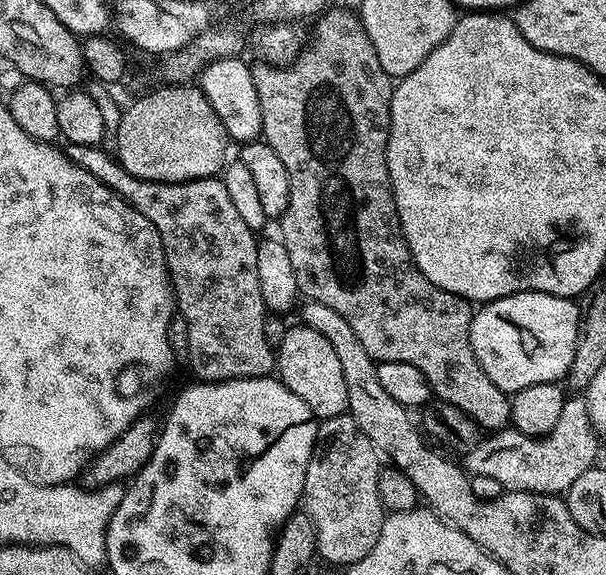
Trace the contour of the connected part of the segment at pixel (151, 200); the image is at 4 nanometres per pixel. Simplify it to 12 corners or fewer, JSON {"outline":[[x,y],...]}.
{"outline":[[64,147],[159,232],[201,382],[264,378],[258,235],[220,177]]}

